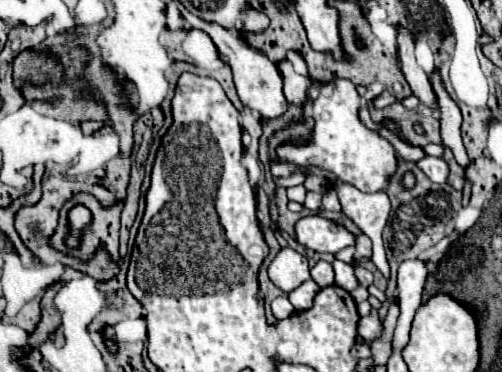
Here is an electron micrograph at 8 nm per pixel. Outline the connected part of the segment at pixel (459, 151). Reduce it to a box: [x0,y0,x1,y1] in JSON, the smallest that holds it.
[430,71,470,169]

